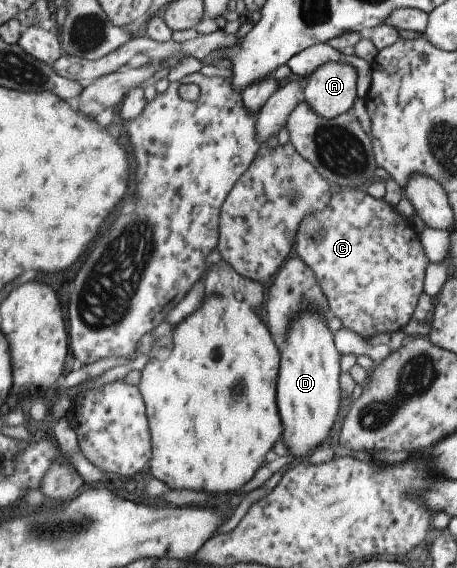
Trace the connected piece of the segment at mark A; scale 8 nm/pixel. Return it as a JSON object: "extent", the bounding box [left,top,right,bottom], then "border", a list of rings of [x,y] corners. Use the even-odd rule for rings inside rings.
{"extent":[302,62,357,119],"border":[[[343,62],[320,65],[307,78],[302,100],[325,119],[346,113],[356,98],[357,72]]]}

